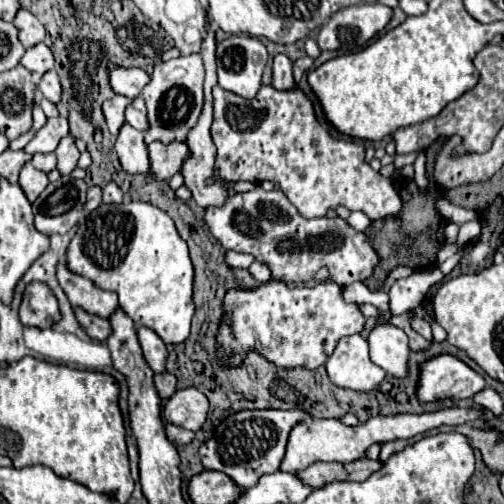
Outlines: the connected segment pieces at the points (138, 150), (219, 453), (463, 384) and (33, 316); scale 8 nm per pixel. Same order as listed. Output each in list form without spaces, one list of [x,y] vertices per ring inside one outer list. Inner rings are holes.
[[[127,122],[121,128],[115,150],[121,162],[121,168],[129,174],[147,174],[151,176],[151,162],[149,162],[149,152],[147,144],[143,140],[143,132],[131,128]]]
[[[243,410],[231,414],[217,428],[213,438],[209,438],[199,448],[201,464],[207,470],[219,470],[231,476],[231,480],[241,488],[251,488],[263,474],[279,470],[283,462],[283,452],[287,448],[287,436],[295,424],[303,422],[307,412],[303,410]]]
[[[453,354],[433,356],[419,364],[417,398],[419,402],[471,398],[485,388],[485,380]]]
[[[31,282],[27,286],[27,292],[19,306],[19,318],[21,324],[35,328],[49,328],[61,318],[57,308],[57,298],[47,288],[47,284]]]

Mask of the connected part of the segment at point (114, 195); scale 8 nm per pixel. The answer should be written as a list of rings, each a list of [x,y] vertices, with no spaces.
[[[109,182],[103,188],[103,202],[105,204],[121,204],[121,200],[123,200],[123,194],[121,194],[119,186],[115,182]]]

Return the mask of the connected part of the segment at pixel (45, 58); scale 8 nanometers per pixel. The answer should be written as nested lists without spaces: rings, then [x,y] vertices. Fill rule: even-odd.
[[[37,44],[33,48],[29,48],[23,58],[21,58],[21,64],[29,70],[29,72],[37,72],[37,74],[45,74],[47,70],[51,70],[55,66],[55,58],[53,58],[53,52],[47,44]]]

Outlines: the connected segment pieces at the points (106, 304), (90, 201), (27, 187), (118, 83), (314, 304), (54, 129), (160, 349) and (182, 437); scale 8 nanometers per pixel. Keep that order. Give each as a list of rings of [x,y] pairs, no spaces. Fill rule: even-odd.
[[[65,262],[57,264],[57,280],[59,280],[61,288],[65,290],[71,306],[79,306],[79,308],[83,308],[91,314],[103,316],[103,318],[109,318],[119,308],[115,292],[101,290],[91,280],[73,274]]]
[[[93,186],[93,188],[89,188],[89,192],[87,192],[85,210],[87,210],[87,212],[93,212],[93,210],[99,208],[99,204],[101,204],[101,188],[99,188],[99,186]]]
[[[27,162],[27,164],[23,166],[21,176],[19,176],[19,186],[23,188],[23,192],[25,192],[25,196],[29,198],[29,202],[35,202],[37,196],[45,190],[47,184],[49,184],[49,180],[47,180],[47,174],[45,174],[45,172],[33,168],[31,162]]]
[[[115,68],[111,70],[111,88],[117,92],[117,94],[123,94],[127,98],[135,98],[141,94],[143,86],[147,84],[149,74],[141,68]]]
[[[271,278],[257,290],[227,290],[225,312],[227,318],[217,334],[221,344],[219,356],[233,366],[243,360],[247,350],[257,350],[277,366],[305,366],[315,370],[325,364],[339,338],[361,332],[365,324],[365,316],[357,304],[347,304],[333,280],[301,288]]]
[[[53,116],[47,124],[35,134],[35,138],[25,146],[25,152],[53,152],[63,136],[69,134],[69,120],[65,116]]]
[[[145,326],[137,328],[137,336],[139,336],[145,360],[151,366],[151,370],[153,372],[163,372],[165,370],[165,360],[167,360],[165,342],[151,328],[145,328]]]
[[[167,424],[165,432],[167,432],[167,438],[171,442],[175,442],[175,444],[189,444],[193,440],[193,436],[195,436],[193,432],[187,432],[185,428],[179,428],[175,424]]]

